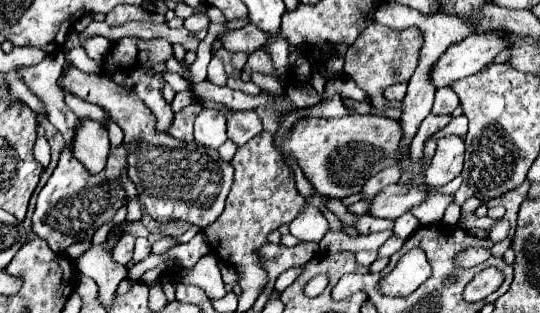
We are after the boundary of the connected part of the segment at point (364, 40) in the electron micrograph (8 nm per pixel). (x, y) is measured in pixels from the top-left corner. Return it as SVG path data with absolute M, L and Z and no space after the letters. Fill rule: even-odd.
M374 22L356 38L352 46L348 46L344 72L352 76L354 82L372 98L374 108L401 108L402 102L386 100L382 96L382 90L386 86L410 80L410 76L414 74L418 66L420 44L424 44L424 40L420 40L420 32L416 32L416 28L394 30L394 28L384 28L382 24Z

